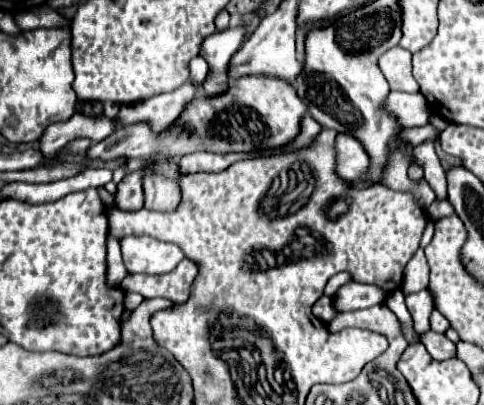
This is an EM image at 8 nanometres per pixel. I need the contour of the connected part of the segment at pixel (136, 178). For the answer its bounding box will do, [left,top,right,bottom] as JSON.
[115,170,143,210]

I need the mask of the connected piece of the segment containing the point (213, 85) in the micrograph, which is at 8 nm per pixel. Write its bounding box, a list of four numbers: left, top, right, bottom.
[201,28,245,98]

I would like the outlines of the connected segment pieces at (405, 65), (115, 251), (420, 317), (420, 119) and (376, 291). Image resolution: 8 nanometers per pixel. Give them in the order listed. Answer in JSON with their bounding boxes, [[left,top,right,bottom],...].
[[379,46,419,92],[107,236,127,286],[407,290,433,334],[385,92,429,128],[335,284,387,312]]

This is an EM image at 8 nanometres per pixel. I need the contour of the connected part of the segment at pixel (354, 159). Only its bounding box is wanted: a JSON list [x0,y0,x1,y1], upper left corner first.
[335,134,371,183]

